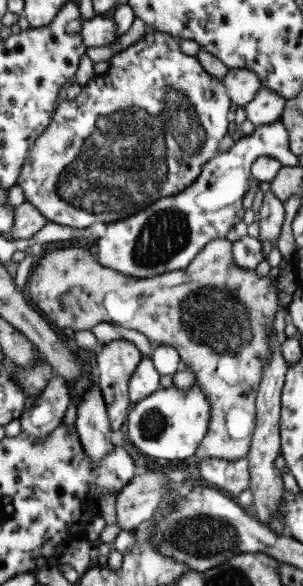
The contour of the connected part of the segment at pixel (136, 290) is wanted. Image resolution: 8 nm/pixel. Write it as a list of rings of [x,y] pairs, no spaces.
[[[233,237],[225,239],[214,239],[209,242],[207,246],[201,250],[200,255],[191,263],[189,267],[184,270],[167,271],[164,274],[157,275],[152,278],[135,278],[129,275],[125,275],[120,271],[105,267],[104,264],[96,258],[96,254],[87,251],[87,249],[81,248],[81,246],[75,246],[72,249],[64,249],[63,251],[54,251],[45,255],[41,261],[35,267],[33,273],[29,276],[28,295],[33,300],[34,305],[40,308],[44,312],[48,320],[57,326],[60,331],[63,329],[74,329],[75,331],[81,331],[83,329],[92,330],[97,324],[107,322],[120,325],[127,329],[134,329],[144,333],[152,345],[157,346],[169,346],[174,347],[179,351],[182,362],[187,367],[191,368],[196,378],[195,384],[201,387],[201,390],[205,392],[205,396],[209,397],[209,402],[213,404],[213,417],[211,425],[209,425],[209,433],[203,443],[199,447],[196,457],[201,461],[207,458],[219,458],[236,460],[247,456],[252,449],[252,439],[256,431],[257,423],[257,397],[259,395],[261,382],[263,382],[263,372],[265,372],[265,366],[269,364],[270,357],[272,357],[273,346],[270,340],[270,335],[273,331],[273,323],[275,323],[275,315],[279,311],[280,296],[276,295],[276,288],[273,287],[272,278],[269,275],[259,276],[255,273],[255,270],[241,267],[234,258],[233,255]]]

